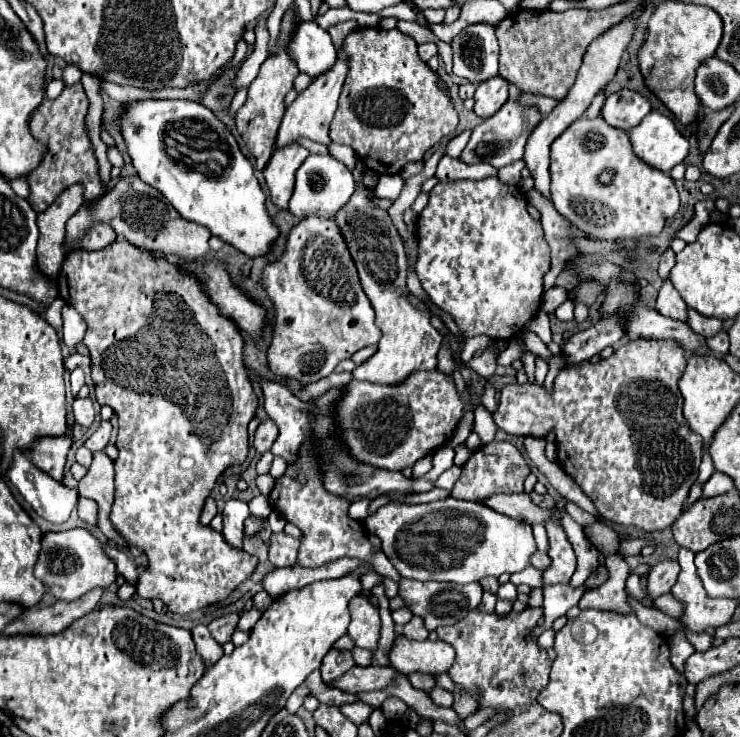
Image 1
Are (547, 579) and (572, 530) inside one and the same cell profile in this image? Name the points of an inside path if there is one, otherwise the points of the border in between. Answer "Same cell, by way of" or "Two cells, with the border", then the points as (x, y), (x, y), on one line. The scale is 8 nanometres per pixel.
Two cells, with the border (561, 527), (566, 532), (577, 557), (577, 569), (572, 575), (569, 584)

